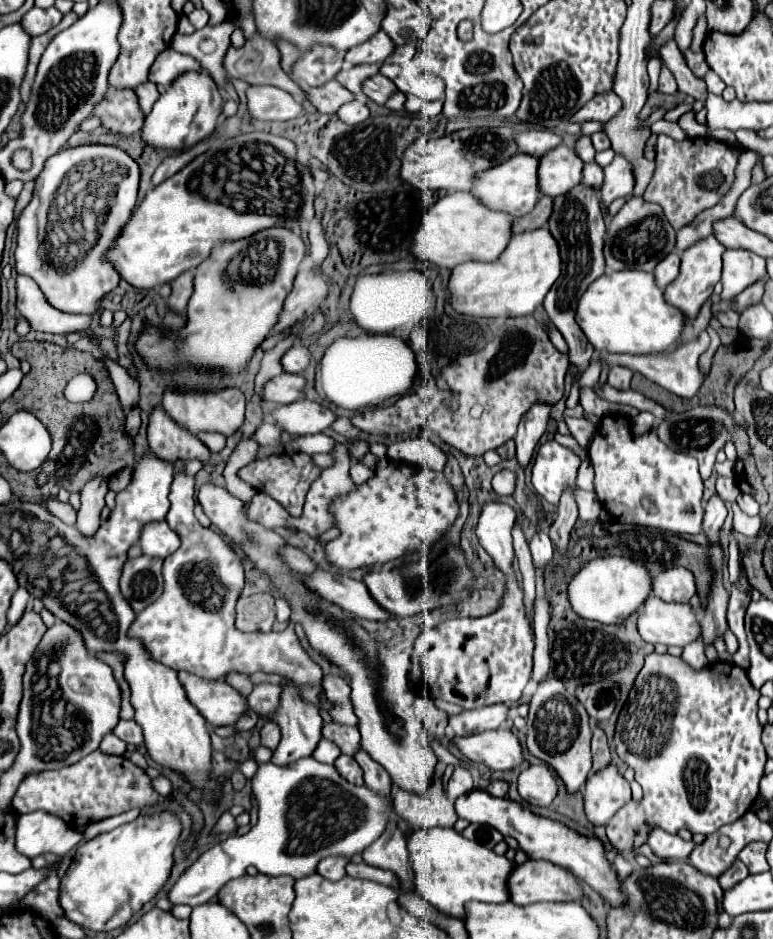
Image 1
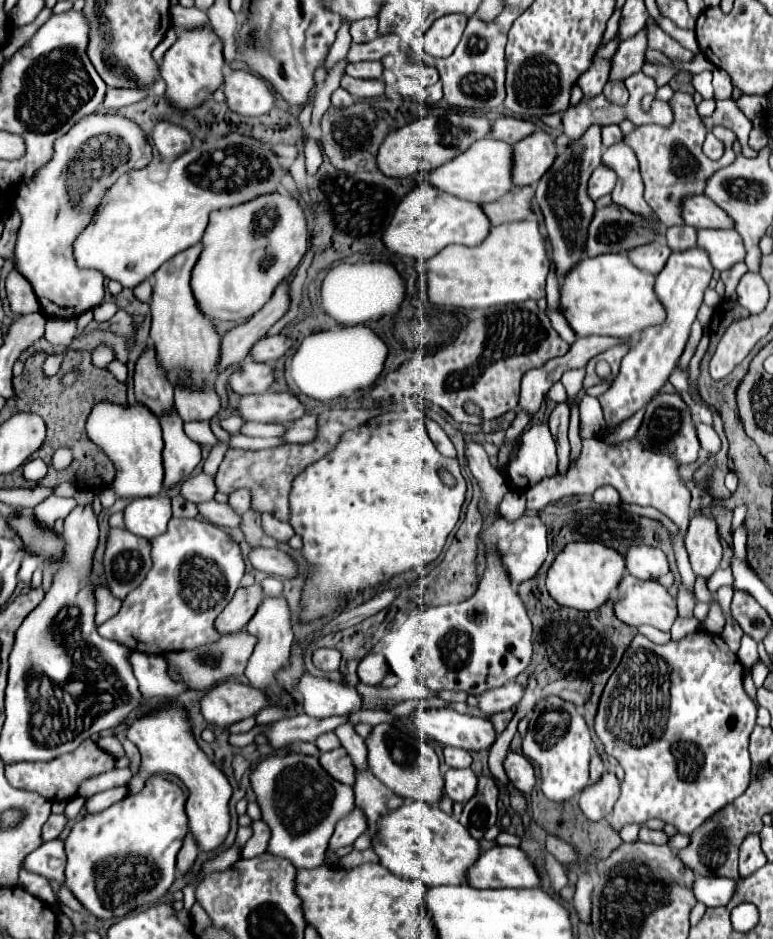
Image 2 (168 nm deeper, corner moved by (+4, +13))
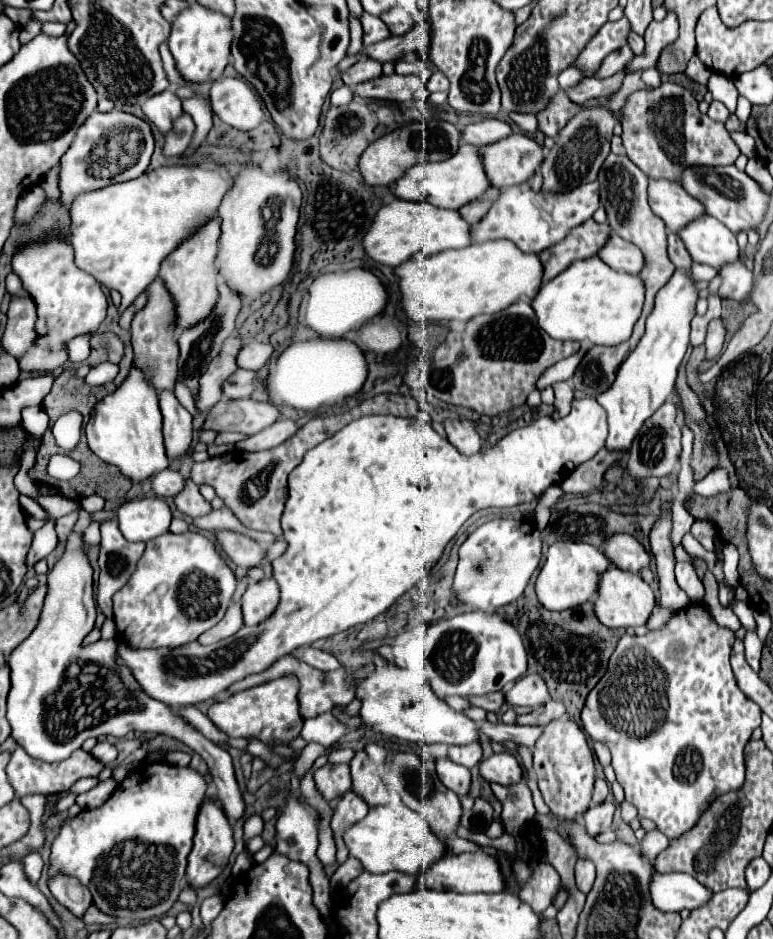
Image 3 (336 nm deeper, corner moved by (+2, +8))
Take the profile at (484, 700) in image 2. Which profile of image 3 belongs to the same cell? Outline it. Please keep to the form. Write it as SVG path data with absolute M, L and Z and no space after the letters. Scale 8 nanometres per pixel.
M523 676L507 692L505 698L511 706L543 706L549 700L547 684L541 676Z

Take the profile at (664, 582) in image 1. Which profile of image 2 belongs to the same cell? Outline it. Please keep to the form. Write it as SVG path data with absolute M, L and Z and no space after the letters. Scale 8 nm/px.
M633 545L629 547L627 555L627 573L635 575L637 579L659 579L661 575L669 573L669 561L663 551L647 545Z

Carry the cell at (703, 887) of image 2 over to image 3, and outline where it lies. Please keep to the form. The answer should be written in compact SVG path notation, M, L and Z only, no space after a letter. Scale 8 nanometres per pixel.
M671 872L651 876L651 904L661 912L679 912L683 908L695 910L711 898L711 892L693 876Z

